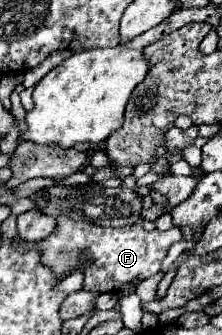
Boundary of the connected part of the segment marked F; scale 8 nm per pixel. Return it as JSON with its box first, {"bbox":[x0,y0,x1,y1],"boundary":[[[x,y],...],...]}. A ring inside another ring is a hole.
{"bbox":[37,215,183,293],"boundary":[[[59,215],[55,233],[37,241],[39,253],[43,263],[53,269],[59,279],[69,277],[71,273],[83,273],[83,289],[85,291],[99,291],[99,293],[113,293],[121,291],[123,285],[143,281],[155,275],[169,251],[169,247],[177,241],[183,241],[183,231],[173,227],[169,231],[145,231],[141,223],[127,225],[127,227],[99,227],[89,221],[73,221],[69,217]]]}

